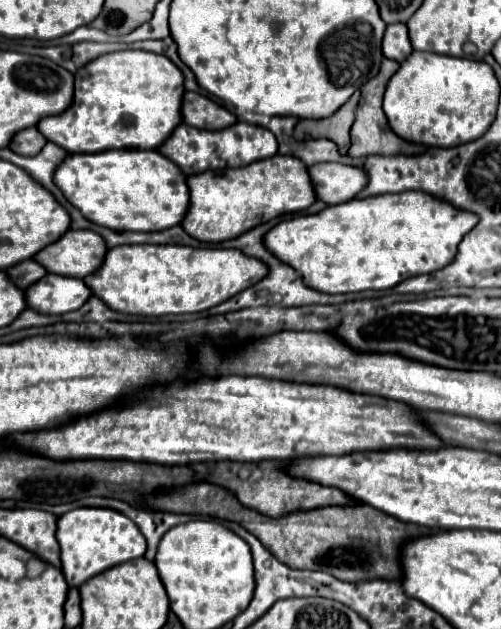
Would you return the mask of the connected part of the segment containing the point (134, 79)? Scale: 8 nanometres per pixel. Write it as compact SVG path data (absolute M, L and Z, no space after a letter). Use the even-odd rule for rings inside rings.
M117 51L101 55L81 69L75 71L75 95L67 111L43 117L37 123L41 135L61 145L67 153L99 153L105 149L155 149L159 141L181 123L181 97L183 97L183 75L165 55L149 51Z

